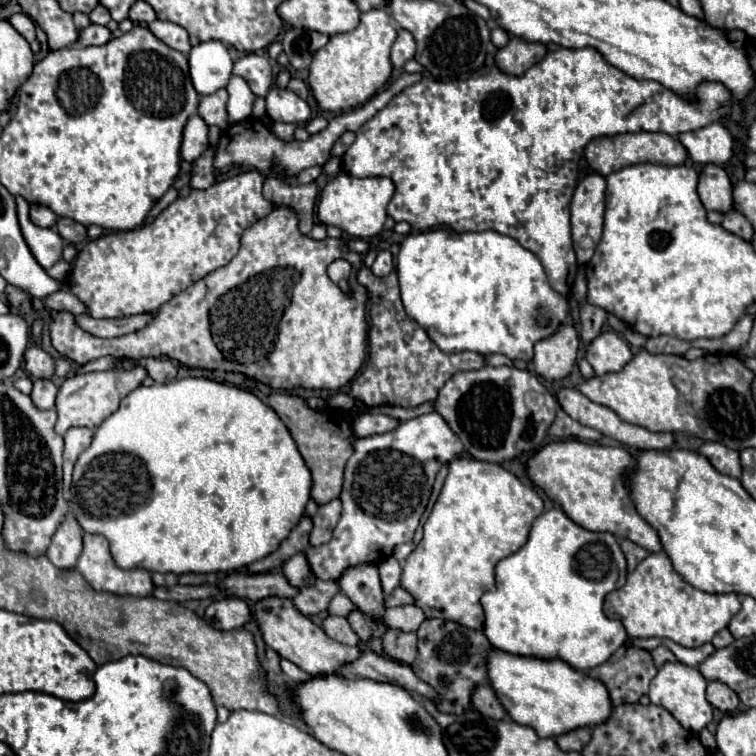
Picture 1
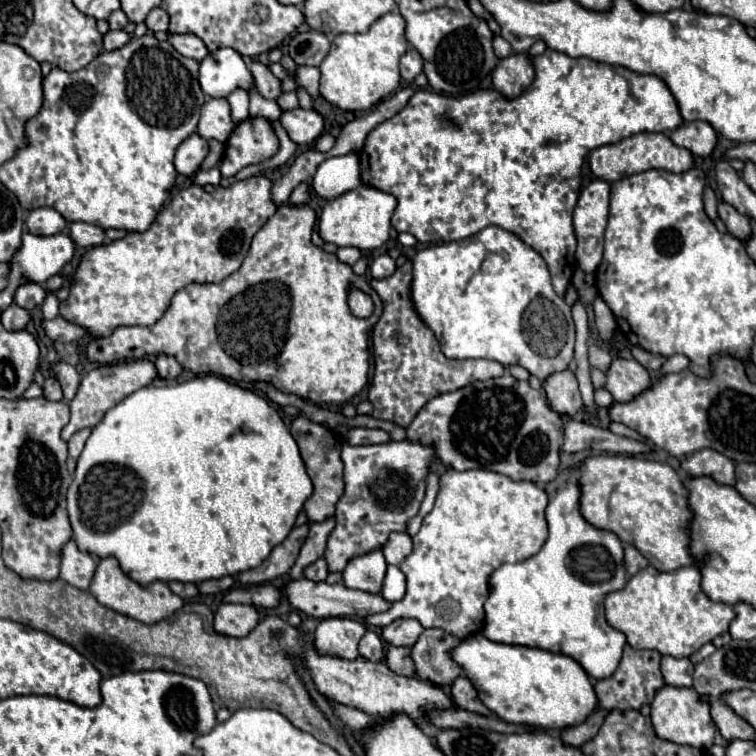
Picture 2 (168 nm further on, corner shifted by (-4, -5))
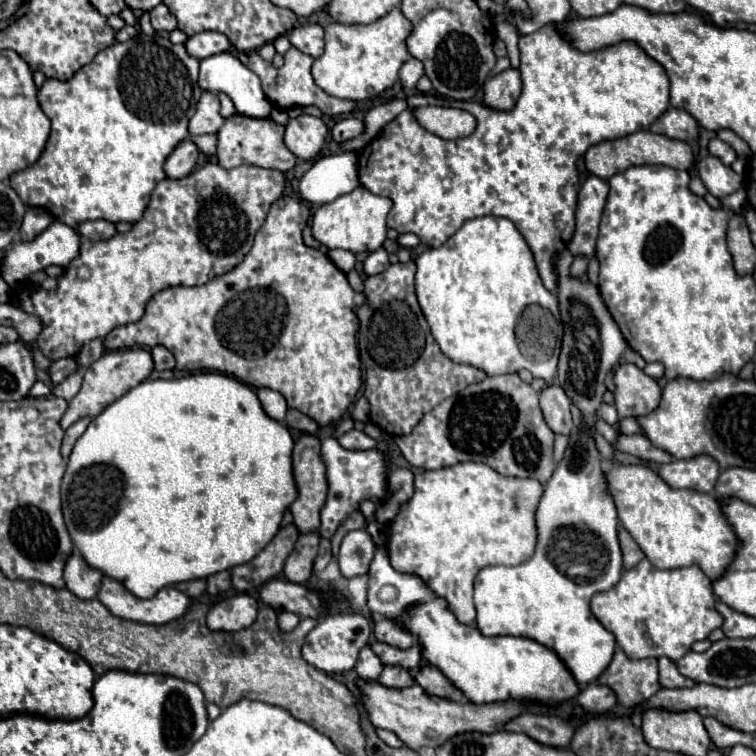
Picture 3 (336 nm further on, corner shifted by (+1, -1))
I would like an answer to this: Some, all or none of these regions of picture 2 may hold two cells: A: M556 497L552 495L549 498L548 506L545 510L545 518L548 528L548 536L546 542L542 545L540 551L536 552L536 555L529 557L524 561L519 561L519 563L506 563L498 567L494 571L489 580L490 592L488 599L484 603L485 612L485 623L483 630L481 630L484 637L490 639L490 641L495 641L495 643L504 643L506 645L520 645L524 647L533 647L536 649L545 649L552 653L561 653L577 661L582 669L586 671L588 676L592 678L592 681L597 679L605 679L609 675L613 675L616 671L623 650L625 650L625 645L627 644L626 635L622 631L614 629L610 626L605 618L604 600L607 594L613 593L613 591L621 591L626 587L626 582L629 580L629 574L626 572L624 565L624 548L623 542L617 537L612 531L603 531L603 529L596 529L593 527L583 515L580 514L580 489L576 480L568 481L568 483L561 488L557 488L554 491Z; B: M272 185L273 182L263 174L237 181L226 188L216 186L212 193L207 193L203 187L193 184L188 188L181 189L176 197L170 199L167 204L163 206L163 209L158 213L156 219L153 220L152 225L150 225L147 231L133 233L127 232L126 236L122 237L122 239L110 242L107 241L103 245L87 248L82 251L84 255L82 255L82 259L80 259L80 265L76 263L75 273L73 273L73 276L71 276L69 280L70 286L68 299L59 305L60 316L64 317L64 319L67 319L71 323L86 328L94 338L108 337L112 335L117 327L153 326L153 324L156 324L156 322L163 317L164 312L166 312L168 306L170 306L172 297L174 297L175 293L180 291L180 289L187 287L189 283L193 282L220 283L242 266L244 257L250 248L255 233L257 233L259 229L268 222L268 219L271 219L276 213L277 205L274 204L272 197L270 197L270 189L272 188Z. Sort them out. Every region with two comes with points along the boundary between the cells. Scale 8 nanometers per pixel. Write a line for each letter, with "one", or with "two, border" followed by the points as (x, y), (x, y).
A: one
B: one

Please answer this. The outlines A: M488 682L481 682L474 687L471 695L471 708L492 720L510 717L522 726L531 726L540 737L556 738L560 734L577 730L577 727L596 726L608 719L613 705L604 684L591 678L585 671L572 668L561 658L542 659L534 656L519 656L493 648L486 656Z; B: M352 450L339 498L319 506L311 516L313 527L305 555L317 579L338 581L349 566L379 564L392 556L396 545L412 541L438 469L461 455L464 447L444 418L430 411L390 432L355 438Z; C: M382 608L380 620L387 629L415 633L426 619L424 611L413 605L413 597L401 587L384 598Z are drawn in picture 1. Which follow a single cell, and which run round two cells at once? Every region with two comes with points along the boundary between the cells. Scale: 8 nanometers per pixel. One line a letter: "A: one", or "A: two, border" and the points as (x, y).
A: two, border (489, 682), (495, 697), (507, 716)
B: two, border (339, 498), (341, 505), (340, 514), (330, 539), (323, 544), (309, 547)
C: two, border (412, 605), (404, 604), (383, 608)

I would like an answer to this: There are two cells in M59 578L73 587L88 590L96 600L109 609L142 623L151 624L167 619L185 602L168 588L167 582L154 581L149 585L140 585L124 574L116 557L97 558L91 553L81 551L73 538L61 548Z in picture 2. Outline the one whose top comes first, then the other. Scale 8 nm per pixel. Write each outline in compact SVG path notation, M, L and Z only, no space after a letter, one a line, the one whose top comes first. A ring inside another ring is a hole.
M70 538L61 548L59 578L65 583L87 590L96 570L97 557L77 547L76 540Z
M114 556L97 558L96 570L94 570L92 582L87 590L96 600L109 609L149 624L167 619L177 609L180 609L185 602L179 595L176 595L168 588L167 582L154 581L149 585L136 583L136 581L124 574Z

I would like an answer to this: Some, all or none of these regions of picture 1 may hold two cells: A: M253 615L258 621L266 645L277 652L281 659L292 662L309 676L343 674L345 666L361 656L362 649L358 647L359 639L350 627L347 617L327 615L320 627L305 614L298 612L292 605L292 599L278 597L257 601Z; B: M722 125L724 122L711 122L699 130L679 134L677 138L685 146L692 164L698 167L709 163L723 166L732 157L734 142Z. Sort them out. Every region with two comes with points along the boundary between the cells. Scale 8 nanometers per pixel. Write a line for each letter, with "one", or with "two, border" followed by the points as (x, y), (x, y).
A: two, border (321, 627), (335, 641), (348, 645), (357, 645)
B: one

